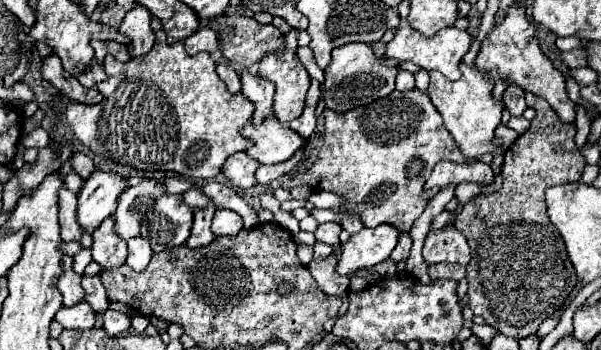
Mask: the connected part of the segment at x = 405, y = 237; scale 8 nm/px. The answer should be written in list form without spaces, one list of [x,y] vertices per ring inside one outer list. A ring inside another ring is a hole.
[[[402,233],[402,237],[398,239],[398,245],[396,245],[394,251],[390,253],[390,259],[392,259],[394,263],[400,263],[400,261],[408,259],[408,255],[410,255],[410,245],[412,245],[410,235],[408,235],[408,233]]]

